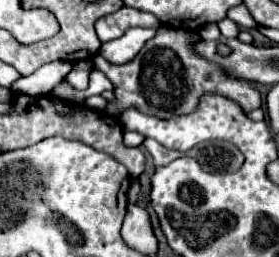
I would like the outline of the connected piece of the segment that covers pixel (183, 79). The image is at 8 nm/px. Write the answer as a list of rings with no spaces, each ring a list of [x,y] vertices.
[[[159,26],[157,34],[145,42],[141,52],[129,60],[127,64],[111,64],[103,56],[95,56],[95,68],[101,70],[113,84],[117,102],[109,102],[105,112],[117,116],[129,106],[139,108],[145,114],[153,114],[159,118],[173,118],[177,114],[189,114],[197,108],[199,98],[205,92],[225,94],[243,106],[245,112],[251,112],[261,106],[261,92],[253,86],[253,82],[233,78],[225,74],[225,70],[207,62],[203,56],[195,52],[195,44],[199,42],[199,34],[183,30],[183,28],[167,28]]]

